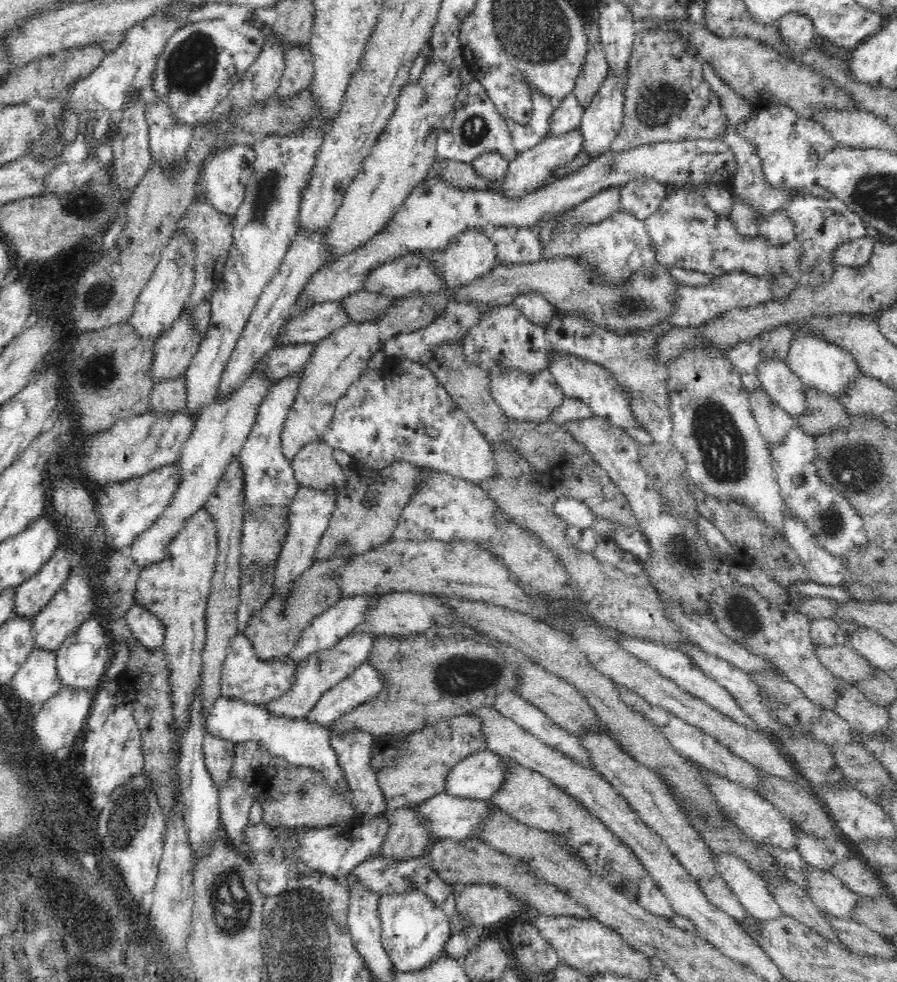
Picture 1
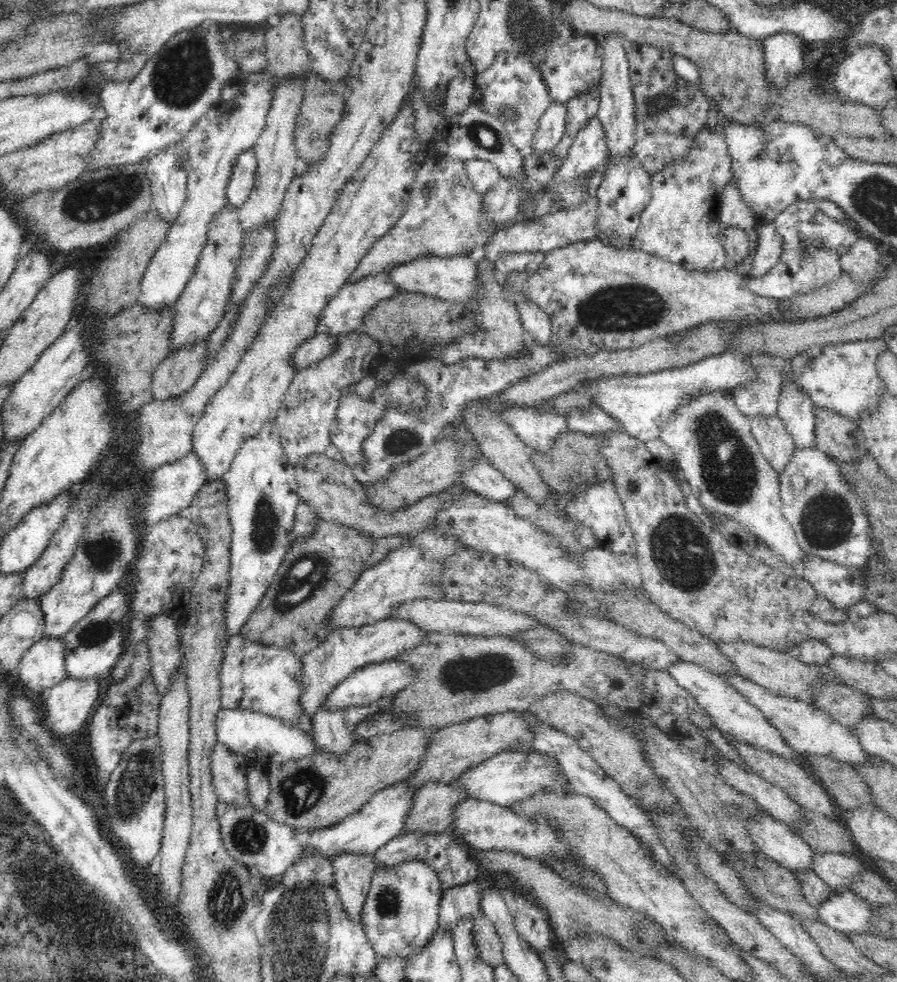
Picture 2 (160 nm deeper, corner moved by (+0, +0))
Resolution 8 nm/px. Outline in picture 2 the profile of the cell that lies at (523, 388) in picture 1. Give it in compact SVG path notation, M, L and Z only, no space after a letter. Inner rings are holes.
M504 406L499 413L520 440L535 452L548 452L554 440L569 430L566 416L555 410Z

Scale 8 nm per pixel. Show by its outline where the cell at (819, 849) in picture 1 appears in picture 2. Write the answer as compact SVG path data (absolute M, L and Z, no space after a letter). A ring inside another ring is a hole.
M814 852L812 858L812 870L831 888L850 888L854 877L858 876L864 866L856 856L848 854L836 854L826 852L818 854Z

